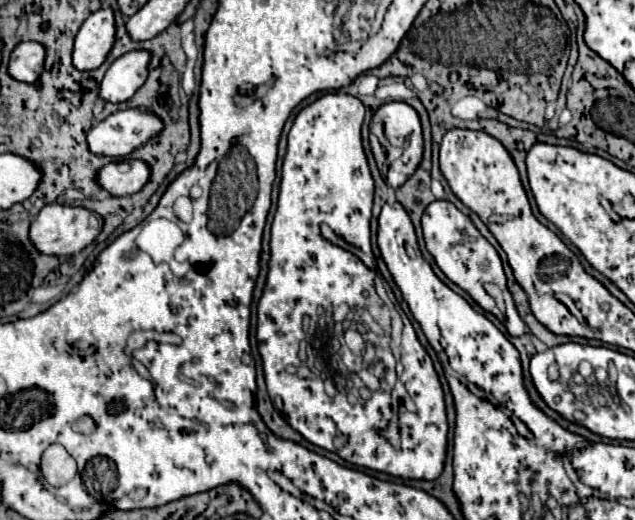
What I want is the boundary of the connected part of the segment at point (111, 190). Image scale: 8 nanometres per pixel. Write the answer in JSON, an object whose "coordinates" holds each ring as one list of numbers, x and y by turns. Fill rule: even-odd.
{"coordinates":[[137,159,107,163,99,169,97,183,103,191,115,197,137,193,149,179,149,165]]}

